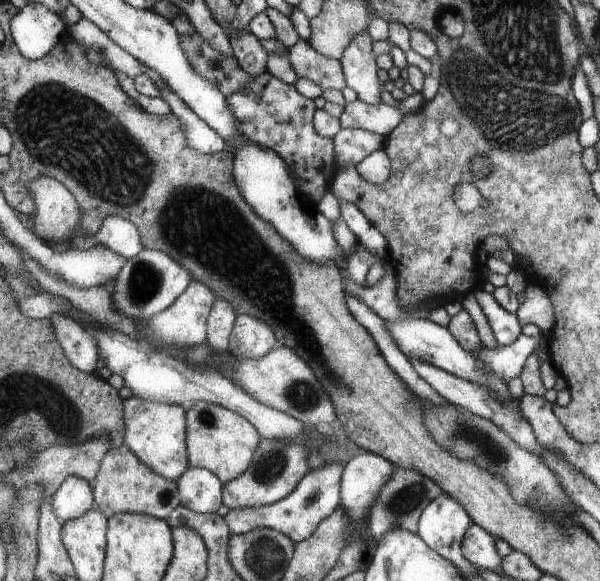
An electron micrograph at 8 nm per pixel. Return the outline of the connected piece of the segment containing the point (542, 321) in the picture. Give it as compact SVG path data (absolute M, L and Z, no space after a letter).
M529 282L525 287L524 303L517 310L522 325L532 323L540 328L543 335L548 335L554 327L554 307L548 297L548 291L540 285Z

